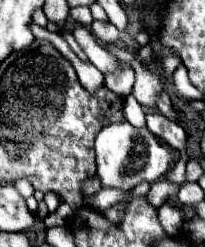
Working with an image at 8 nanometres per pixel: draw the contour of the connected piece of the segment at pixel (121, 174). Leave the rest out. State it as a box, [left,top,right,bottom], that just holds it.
[96,121,174,189]

